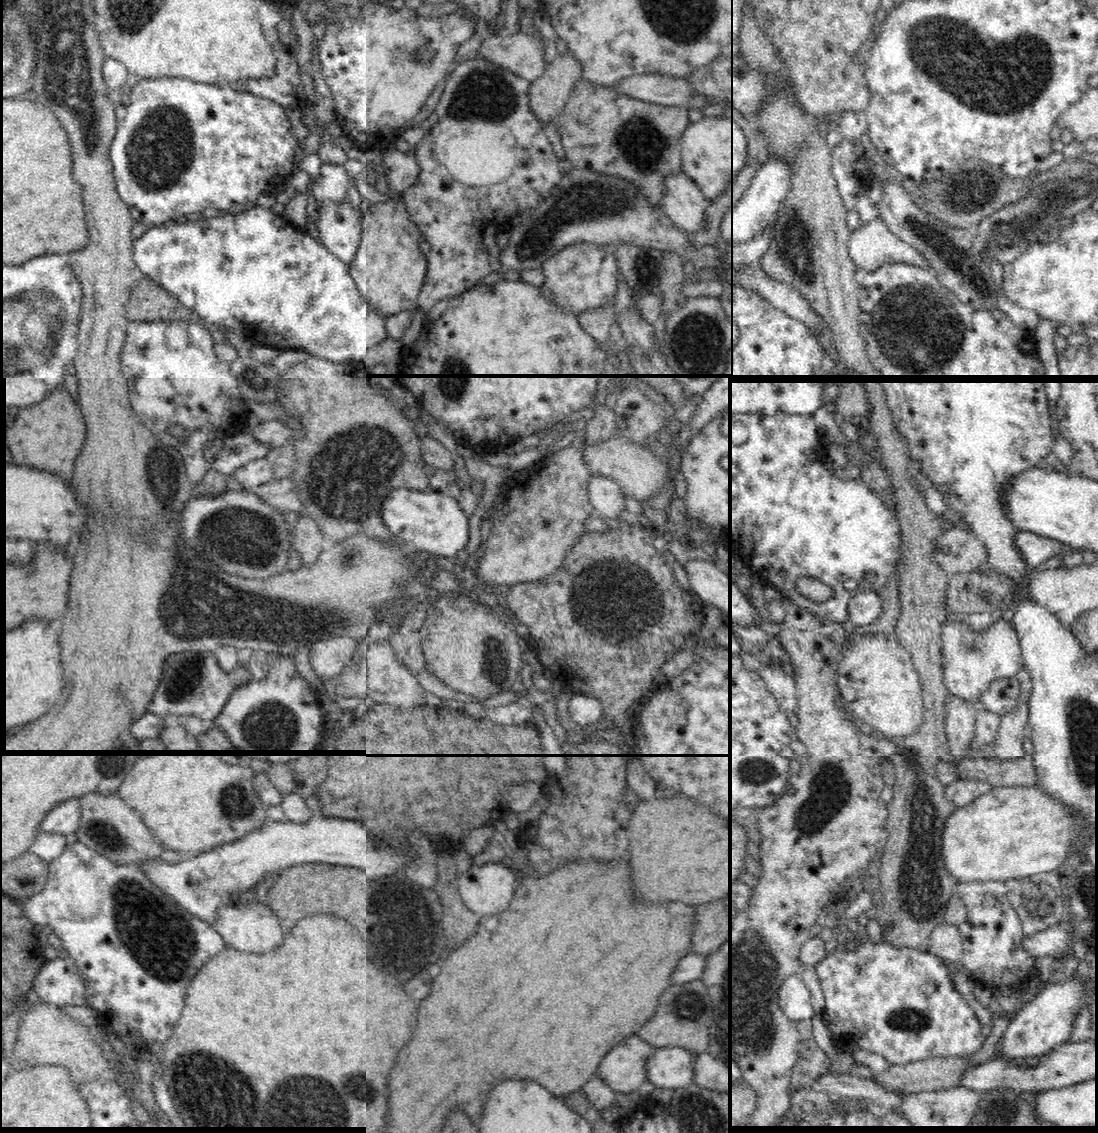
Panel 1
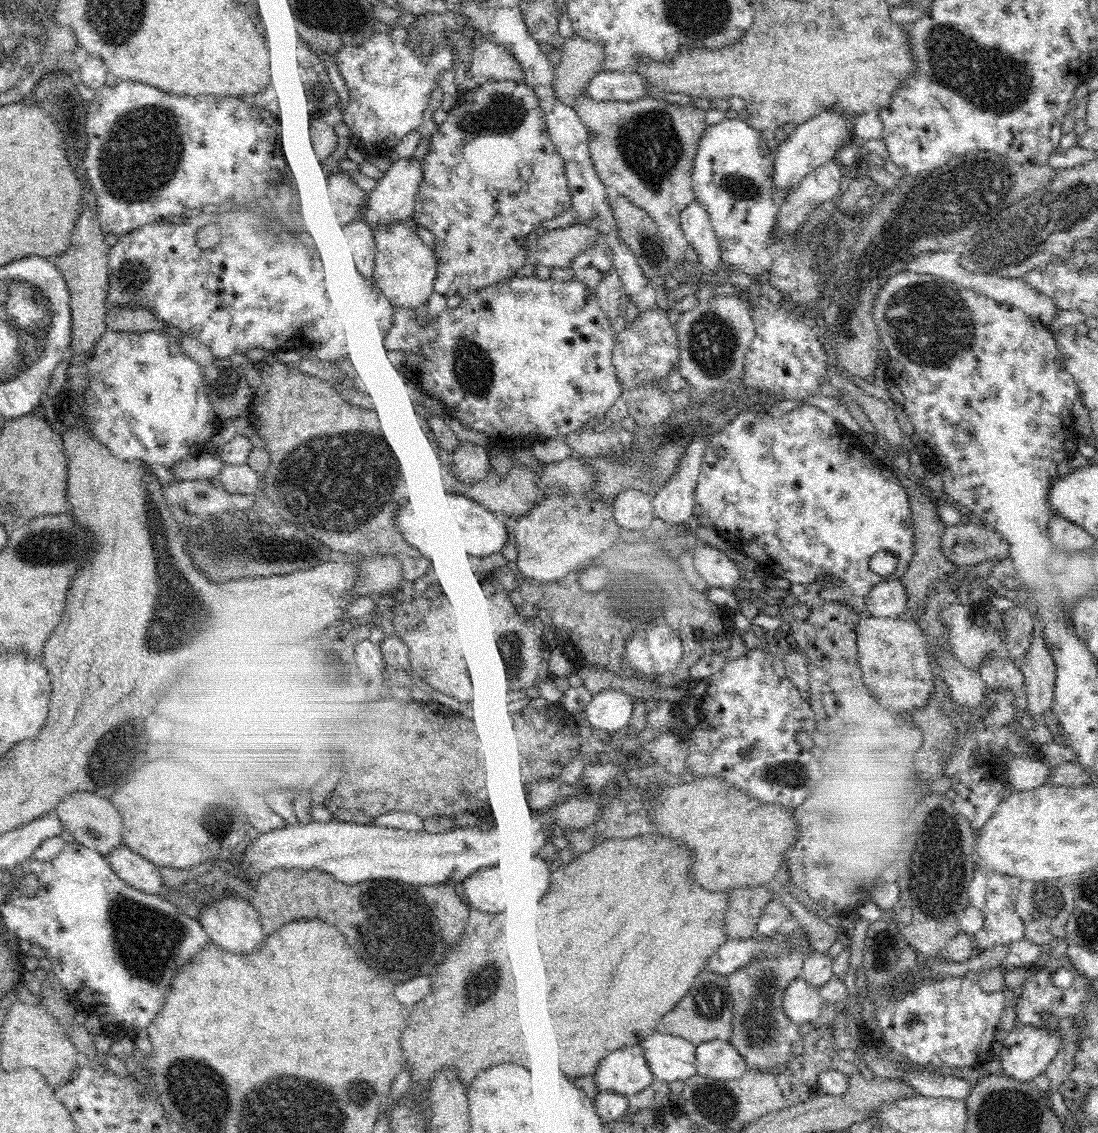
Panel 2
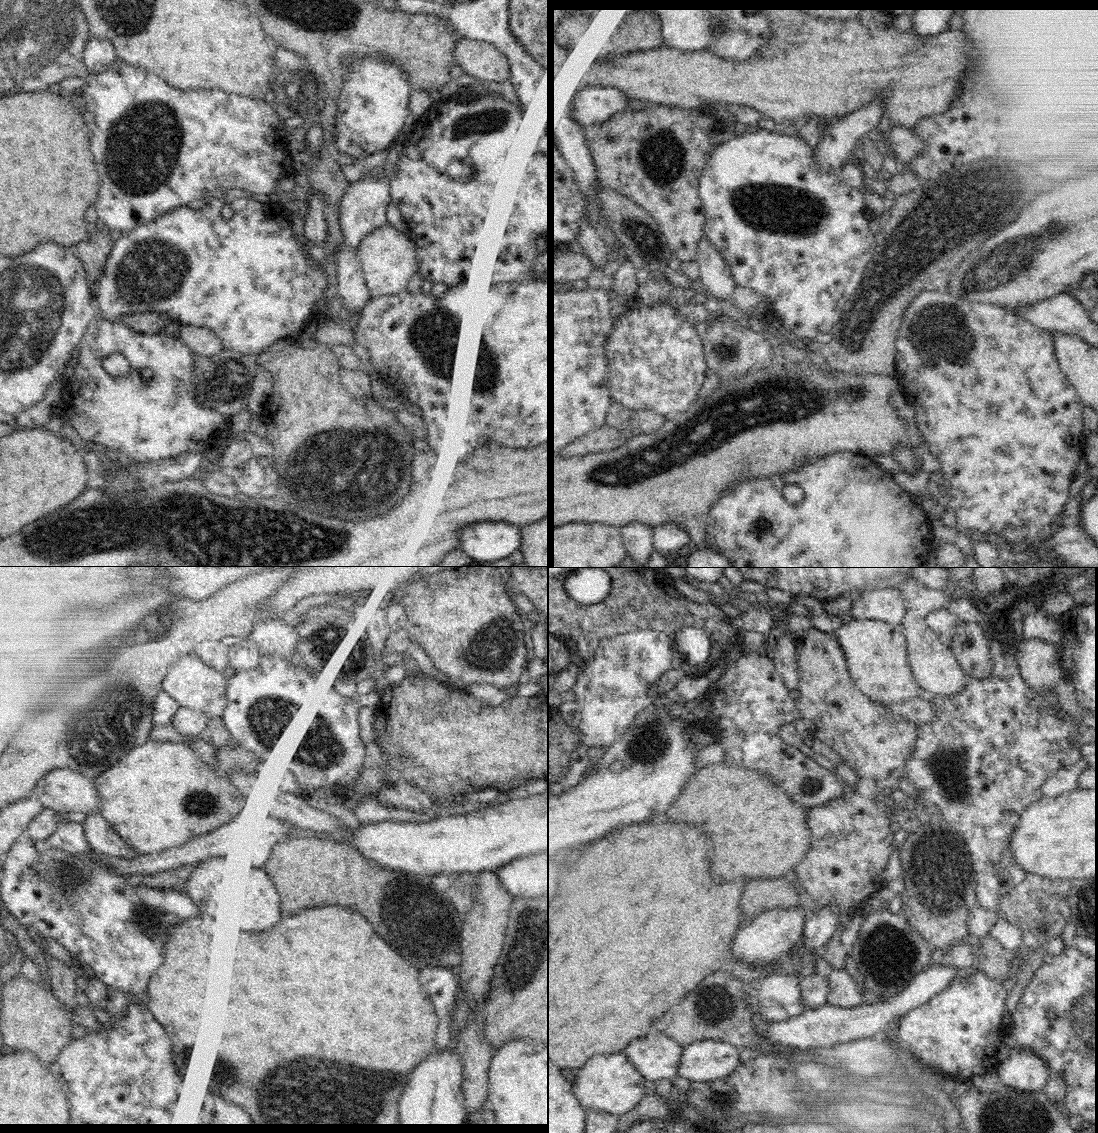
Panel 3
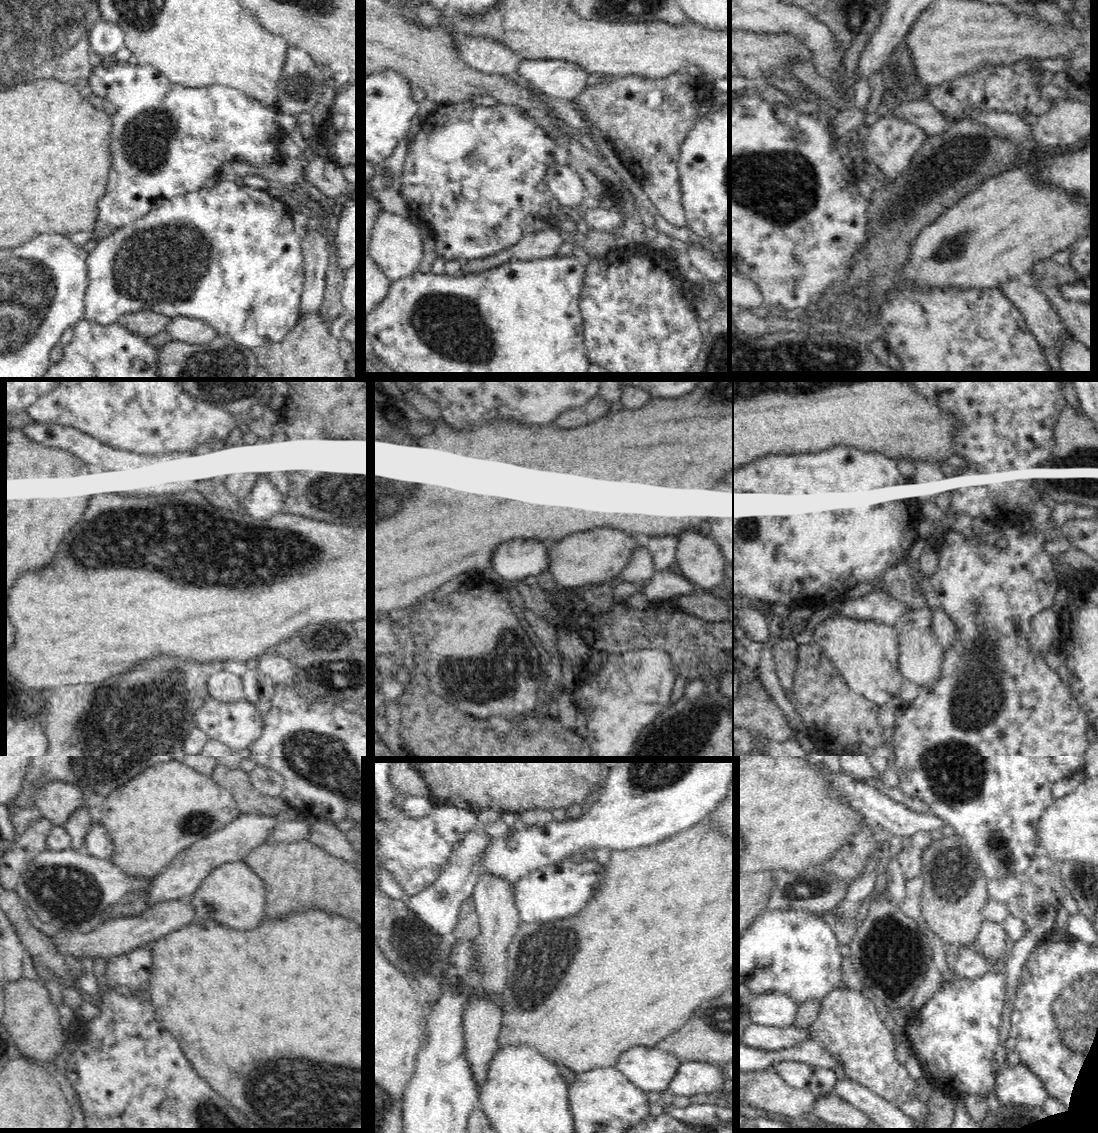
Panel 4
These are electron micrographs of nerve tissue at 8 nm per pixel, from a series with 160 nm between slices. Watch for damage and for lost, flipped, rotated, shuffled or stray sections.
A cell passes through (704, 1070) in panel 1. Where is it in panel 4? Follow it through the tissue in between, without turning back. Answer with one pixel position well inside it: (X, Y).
(694, 1077)

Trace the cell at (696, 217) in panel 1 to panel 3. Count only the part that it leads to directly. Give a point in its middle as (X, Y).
(715, 273)

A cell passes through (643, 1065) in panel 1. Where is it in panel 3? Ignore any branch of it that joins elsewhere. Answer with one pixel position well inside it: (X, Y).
(610, 1083)

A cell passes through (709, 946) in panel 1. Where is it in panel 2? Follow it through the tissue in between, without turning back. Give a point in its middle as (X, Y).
(744, 907)

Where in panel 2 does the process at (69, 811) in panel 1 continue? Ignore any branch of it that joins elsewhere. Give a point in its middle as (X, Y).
(7, 853)

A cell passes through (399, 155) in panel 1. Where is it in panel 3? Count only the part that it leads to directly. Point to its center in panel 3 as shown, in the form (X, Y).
(364, 208)

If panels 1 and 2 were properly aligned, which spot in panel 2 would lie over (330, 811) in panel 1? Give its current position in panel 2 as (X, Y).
(318, 820)

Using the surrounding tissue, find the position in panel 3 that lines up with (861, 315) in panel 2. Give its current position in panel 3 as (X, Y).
(868, 331)

